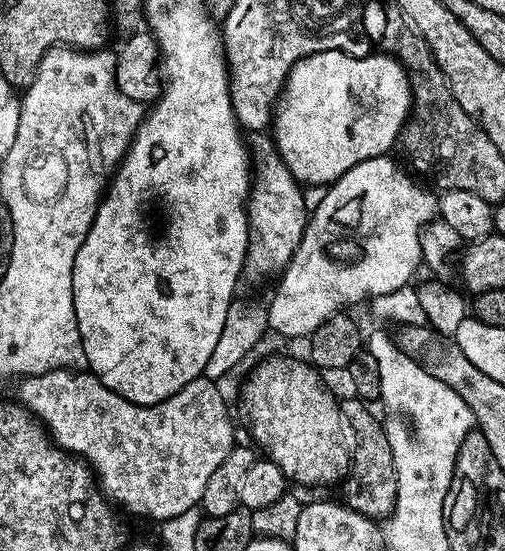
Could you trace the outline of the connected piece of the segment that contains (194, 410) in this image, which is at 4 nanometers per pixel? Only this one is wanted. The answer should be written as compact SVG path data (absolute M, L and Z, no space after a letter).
M58 368L40 376L22 377L18 384L18 403L39 417L51 439L63 451L91 465L104 497L112 505L123 504L125 511L135 516L148 516L156 522L177 518L177 514L185 514L185 510L196 507L205 494L205 482L209 482L213 470L225 462L237 444L227 404L219 393L220 385L206 378L189 382L159 404L129 402L87 370Z

